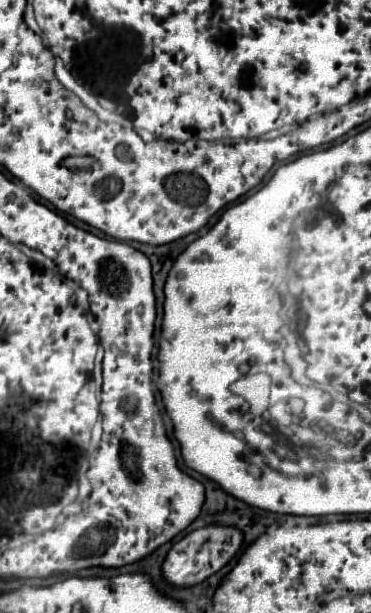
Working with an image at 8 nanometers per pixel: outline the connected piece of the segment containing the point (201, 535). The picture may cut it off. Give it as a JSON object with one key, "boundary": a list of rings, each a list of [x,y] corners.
{"boundary":[[[210,525],[188,533],[182,541],[178,541],[166,555],[162,563],[162,577],[166,583],[174,587],[192,587],[208,579],[212,573],[220,571],[240,549],[242,545],[242,531],[234,527],[220,527]]]}

